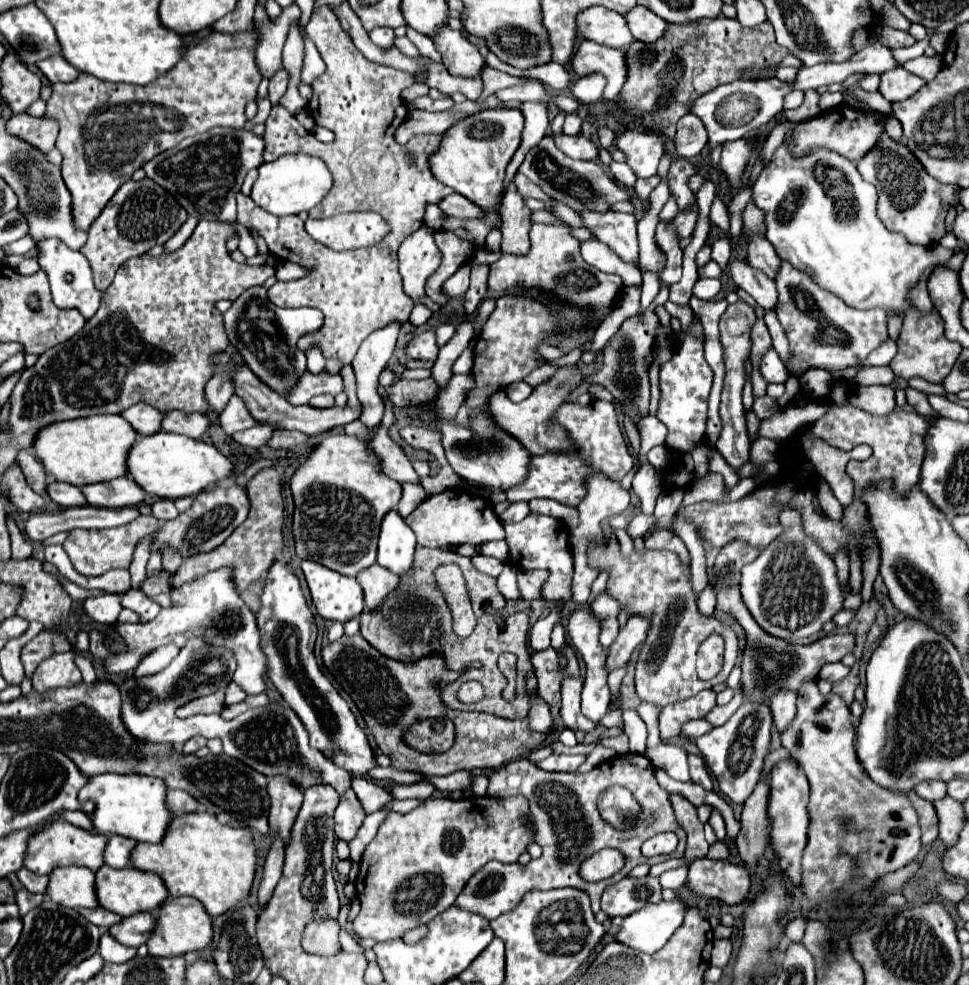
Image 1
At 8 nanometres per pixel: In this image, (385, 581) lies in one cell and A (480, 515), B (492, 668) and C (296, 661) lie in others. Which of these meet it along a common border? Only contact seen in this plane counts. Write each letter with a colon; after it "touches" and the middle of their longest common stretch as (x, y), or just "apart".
A: apart
B: touches (384, 597)
C: apart

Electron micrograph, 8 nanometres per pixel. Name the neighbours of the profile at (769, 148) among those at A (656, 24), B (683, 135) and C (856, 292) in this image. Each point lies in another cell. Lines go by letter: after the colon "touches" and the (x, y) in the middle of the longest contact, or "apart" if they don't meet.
A: apart
B: apart
C: touches (773, 152)

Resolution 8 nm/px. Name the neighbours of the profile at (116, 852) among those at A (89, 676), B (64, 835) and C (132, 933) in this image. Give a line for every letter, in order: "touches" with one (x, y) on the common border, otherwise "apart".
A: apart
B: touches (104, 850)
C: apart

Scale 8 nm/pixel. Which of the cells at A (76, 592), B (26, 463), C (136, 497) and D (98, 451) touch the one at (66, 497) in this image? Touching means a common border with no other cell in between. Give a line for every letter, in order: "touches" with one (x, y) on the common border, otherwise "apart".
A: apart
B: touches (46, 488)
C: touches (84, 495)
D: touches (66, 482)

